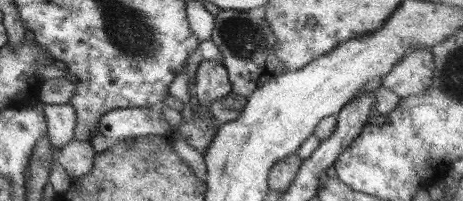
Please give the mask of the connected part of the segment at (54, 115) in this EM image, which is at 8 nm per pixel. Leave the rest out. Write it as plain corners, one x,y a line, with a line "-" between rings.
40,103
39,108
47,120
47,135
53,147
61,148
75,138
77,112
70,103
47,104

